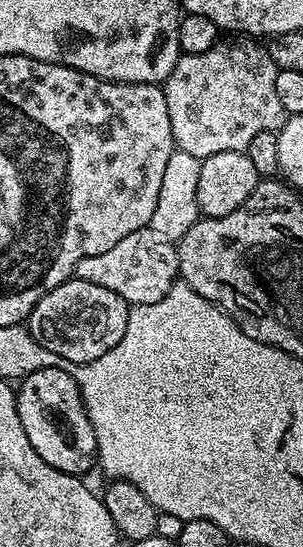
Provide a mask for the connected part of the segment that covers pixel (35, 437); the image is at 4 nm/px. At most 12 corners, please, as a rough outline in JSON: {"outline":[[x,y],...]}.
{"outline":[[38,369],[16,396],[44,463],[95,468],[82,393],[68,371]]}

